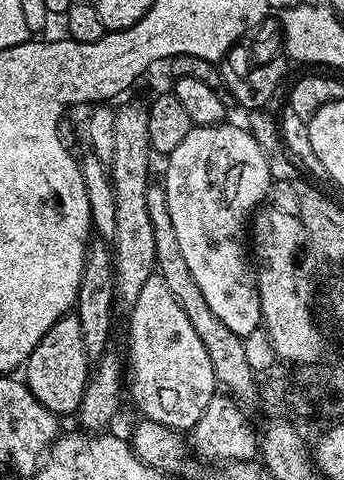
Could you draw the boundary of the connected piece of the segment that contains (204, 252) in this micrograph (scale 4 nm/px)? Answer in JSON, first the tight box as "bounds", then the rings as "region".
{"bounds":[163,121,271,337],"region":[[[226,121],[217,124],[216,127],[193,126],[187,133],[187,137],[183,137],[183,141],[167,157],[166,163],[169,164],[165,167],[163,186],[167,193],[167,209],[171,213],[171,225],[175,225],[175,234],[177,234],[179,240],[179,253],[183,253],[183,257],[187,260],[187,269],[191,269],[191,277],[195,277],[195,285],[199,285],[203,298],[207,300],[207,305],[211,305],[211,313],[215,313],[215,317],[219,317],[219,321],[223,321],[223,325],[227,325],[227,329],[231,329],[231,333],[242,337],[250,337],[249,335],[253,335],[256,331],[259,331],[262,321],[261,302],[259,301],[259,293],[257,292],[257,276],[251,262],[250,252],[247,250],[247,224],[250,222],[254,212],[266,202],[267,196],[271,191],[271,178],[267,157],[264,156],[263,149],[259,147],[259,142],[256,141],[252,133],[244,126],[232,127],[231,123]]]}

